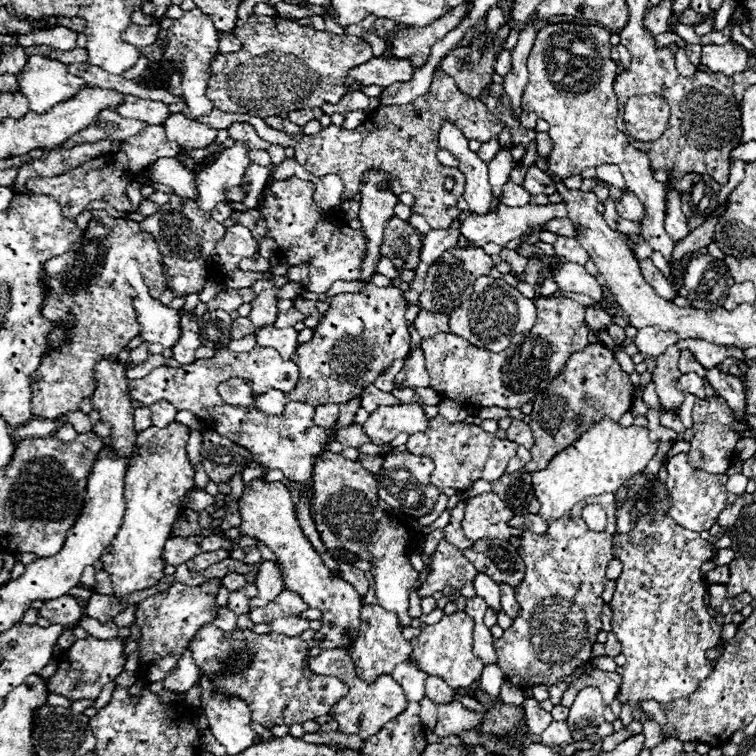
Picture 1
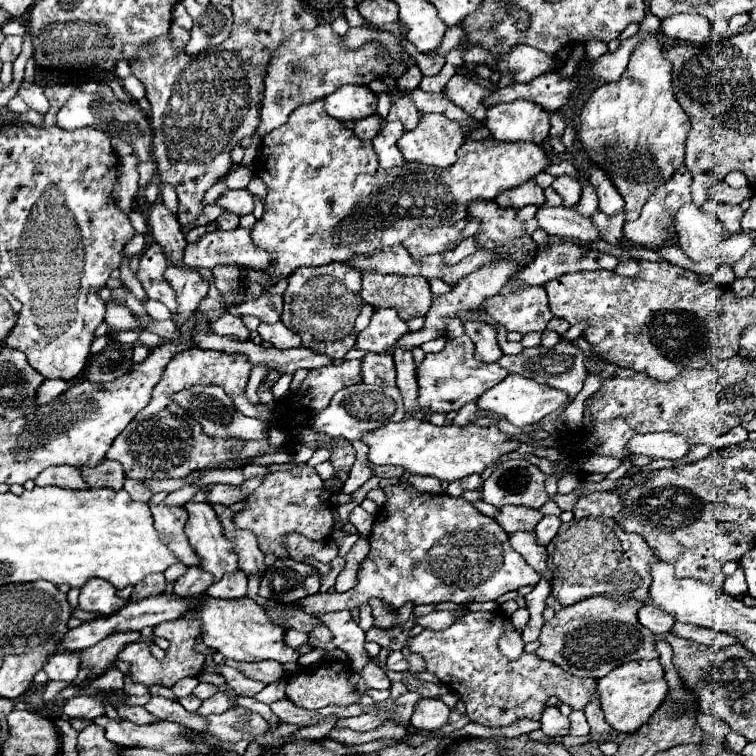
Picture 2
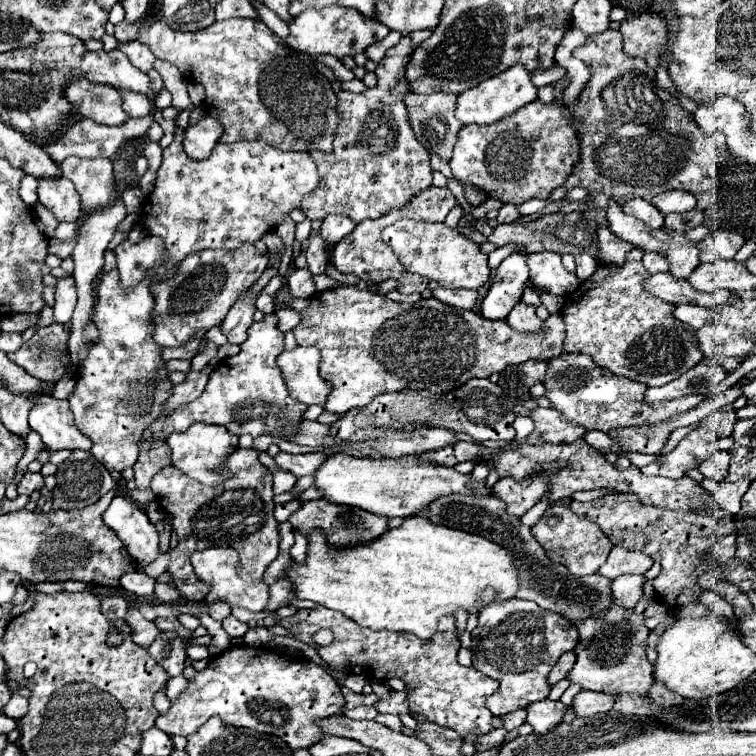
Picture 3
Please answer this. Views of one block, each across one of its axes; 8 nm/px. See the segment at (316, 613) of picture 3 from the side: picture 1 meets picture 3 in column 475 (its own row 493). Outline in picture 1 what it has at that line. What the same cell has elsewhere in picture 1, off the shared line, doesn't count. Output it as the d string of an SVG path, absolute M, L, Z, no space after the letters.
M684 452L672 456L666 462L666 470L668 470L668 496L672 500L672 508L666 512L666 516L670 516L676 524L688 530L694 532L710 530L712 524L718 522L720 512L730 504L734 504L738 498L736 494L730 494L726 490L726 482L728 482L726 474L708 474L702 470L692 470L692 466L686 462Z

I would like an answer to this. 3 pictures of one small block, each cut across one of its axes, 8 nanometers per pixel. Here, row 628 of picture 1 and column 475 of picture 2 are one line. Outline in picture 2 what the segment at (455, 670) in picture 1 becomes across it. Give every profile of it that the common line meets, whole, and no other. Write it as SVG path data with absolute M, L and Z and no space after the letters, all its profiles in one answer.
M406 416L402 422L388 422L384 428L364 434L362 442L370 446L368 460L372 464L404 466L410 474L430 474L440 482L454 482L470 474L482 474L488 466L500 462L504 454L514 452L520 442L500 432L498 418L492 418L492 426L434 426L430 422Z

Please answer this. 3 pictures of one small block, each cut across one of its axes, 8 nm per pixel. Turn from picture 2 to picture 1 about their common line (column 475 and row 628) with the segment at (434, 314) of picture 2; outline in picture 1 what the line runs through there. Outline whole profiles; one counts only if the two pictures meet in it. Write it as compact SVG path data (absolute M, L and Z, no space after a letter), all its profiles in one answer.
M280 618L276 622L270 622L270 628L272 628L272 632L284 634L284 636L298 636L310 628L310 620L306 620L306 618Z

